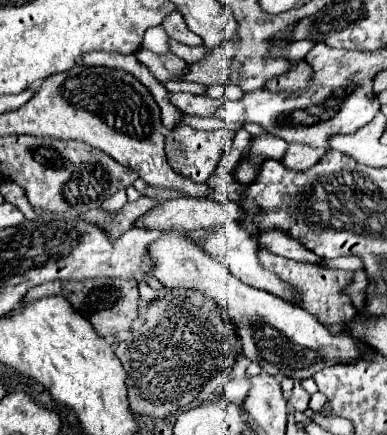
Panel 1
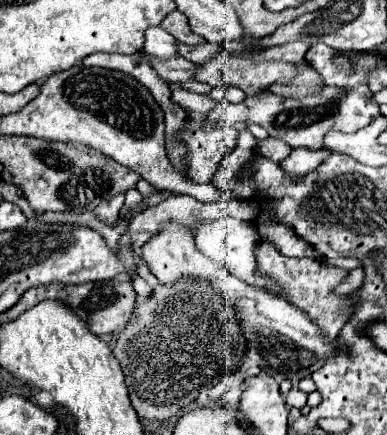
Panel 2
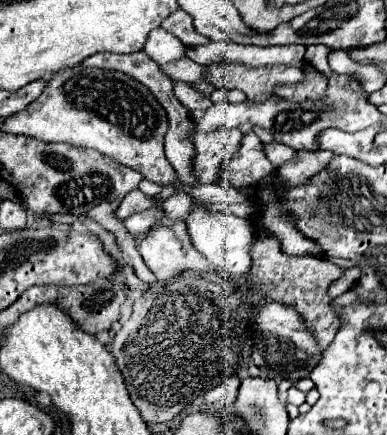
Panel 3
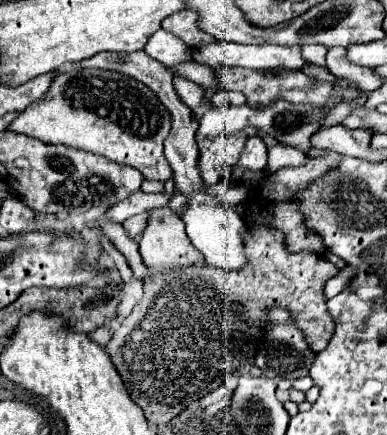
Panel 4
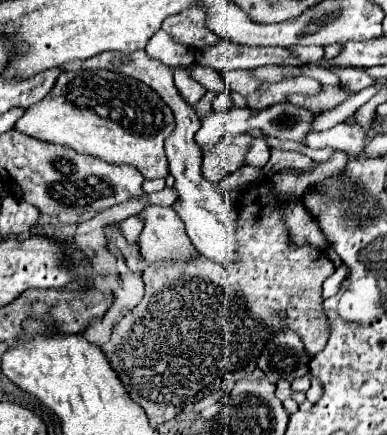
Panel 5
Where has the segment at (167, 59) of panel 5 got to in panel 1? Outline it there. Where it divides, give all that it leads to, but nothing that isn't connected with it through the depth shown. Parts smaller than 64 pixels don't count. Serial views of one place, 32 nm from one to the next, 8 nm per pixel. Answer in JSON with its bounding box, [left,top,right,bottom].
[142,26,170,54]

